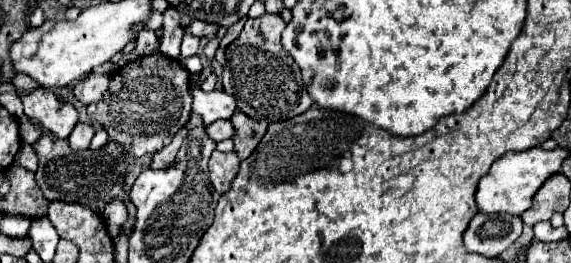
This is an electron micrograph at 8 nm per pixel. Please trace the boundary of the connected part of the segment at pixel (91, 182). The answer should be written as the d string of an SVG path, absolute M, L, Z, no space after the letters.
M50 136L50 138L52 138L52 150L46 156L40 156L38 170L36 170L38 188L42 190L46 200L82 204L92 208L96 214L102 214L104 206L116 198L122 200L128 208L132 208L132 204L126 200L126 194L124 194L124 180L128 174L130 156L120 144L108 142L100 150L88 148L88 150L76 152L70 148L66 140L60 140L56 136Z

